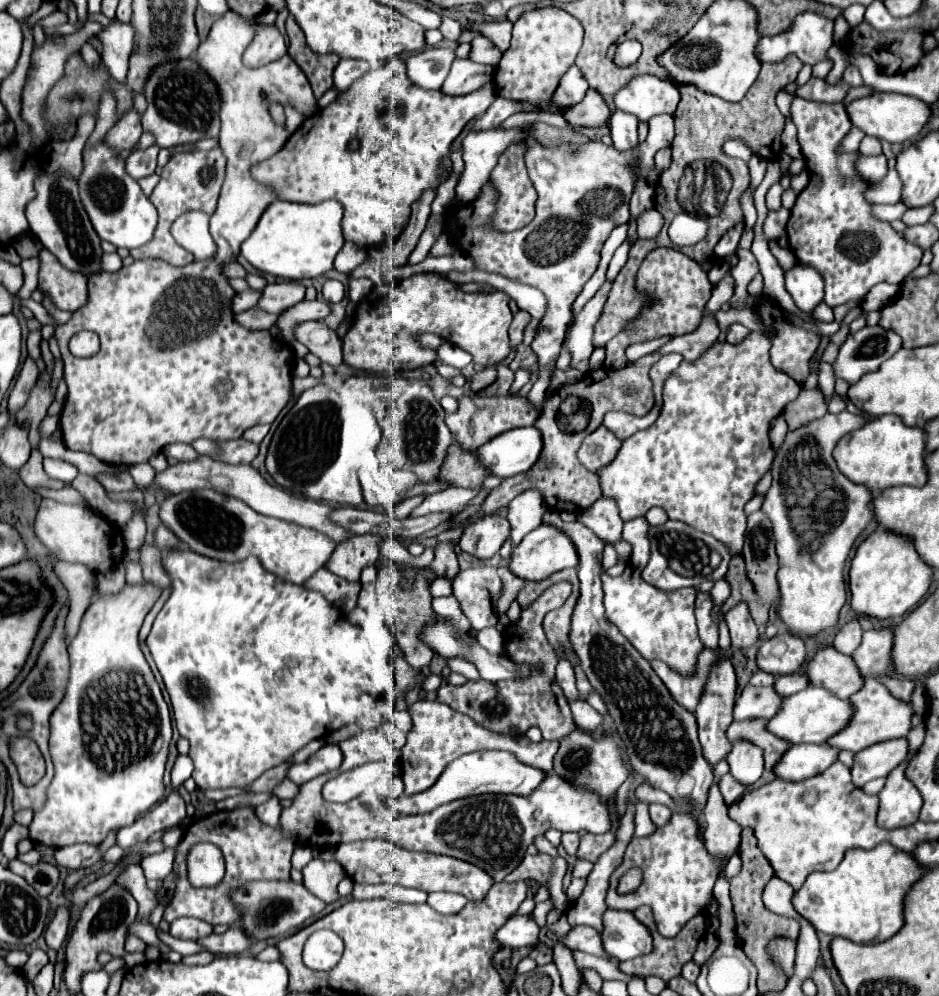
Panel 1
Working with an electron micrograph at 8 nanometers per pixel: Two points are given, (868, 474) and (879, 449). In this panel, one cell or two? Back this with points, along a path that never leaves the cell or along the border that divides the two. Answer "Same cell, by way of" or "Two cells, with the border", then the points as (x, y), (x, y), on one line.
Same cell, by way of (865, 459)

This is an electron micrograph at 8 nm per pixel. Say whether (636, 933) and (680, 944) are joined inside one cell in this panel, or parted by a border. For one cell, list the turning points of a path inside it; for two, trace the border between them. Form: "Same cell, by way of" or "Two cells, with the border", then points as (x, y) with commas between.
Two cells, with the border (619, 963), (637, 958), (638, 956), (648, 955), (653, 948), (651, 932), (634, 916), (633, 912)

